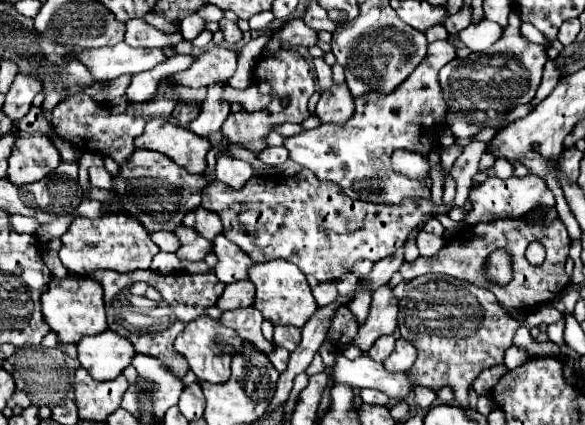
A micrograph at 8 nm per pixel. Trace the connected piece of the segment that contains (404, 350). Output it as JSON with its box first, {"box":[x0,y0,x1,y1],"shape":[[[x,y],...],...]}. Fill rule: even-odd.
{"box":[382,338,416,372],"shape":[[[398,338],[394,352],[382,364],[386,366],[388,372],[406,372],[414,364],[414,360],[416,360],[416,348],[404,338]]]}

